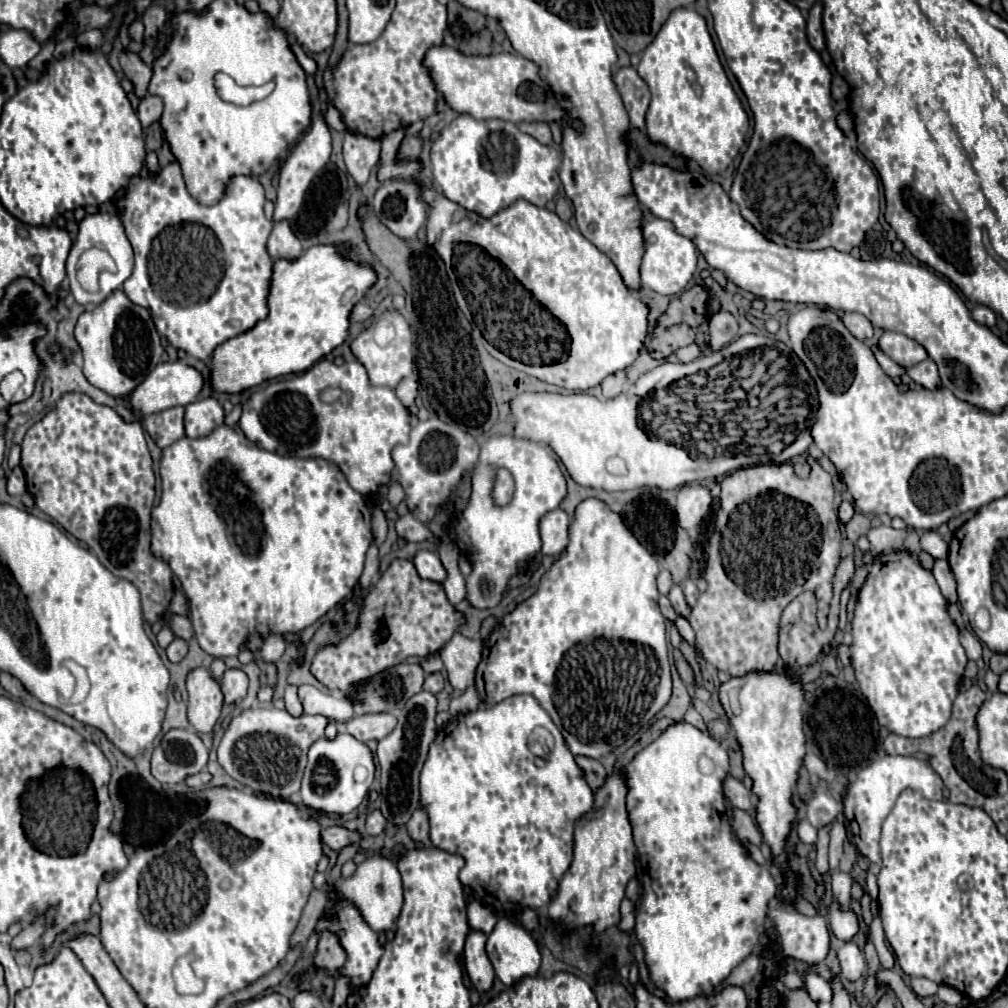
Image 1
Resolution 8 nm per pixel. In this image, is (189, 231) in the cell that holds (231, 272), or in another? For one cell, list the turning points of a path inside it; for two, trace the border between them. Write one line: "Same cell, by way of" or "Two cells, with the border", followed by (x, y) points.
Same cell, by way of (235, 267), (230, 257)

